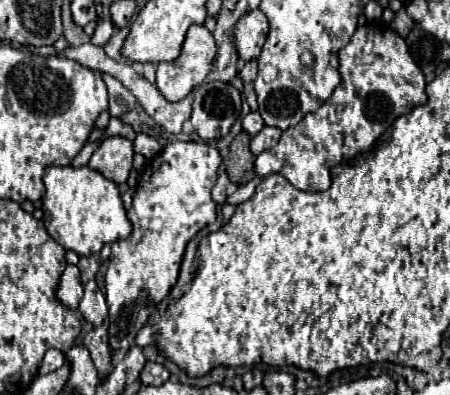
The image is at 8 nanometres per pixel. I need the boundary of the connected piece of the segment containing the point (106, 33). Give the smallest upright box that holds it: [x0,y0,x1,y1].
[92,16,114,46]

